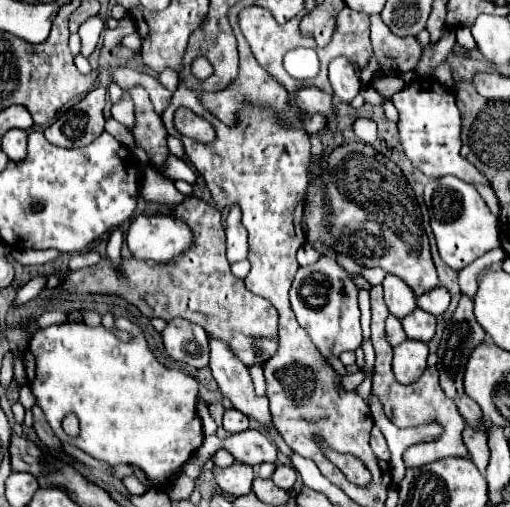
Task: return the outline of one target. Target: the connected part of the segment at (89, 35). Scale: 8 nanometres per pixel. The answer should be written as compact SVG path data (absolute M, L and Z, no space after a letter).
M90 17L90 19L78 29L78 33L80 33L80 37L82 37L82 49L80 49L80 53L82 53L84 57L90 57L92 51L96 49L96 43L98 43L98 39L100 39L100 31L102 31L102 29L104 29L104 23L102 23L100 17Z

